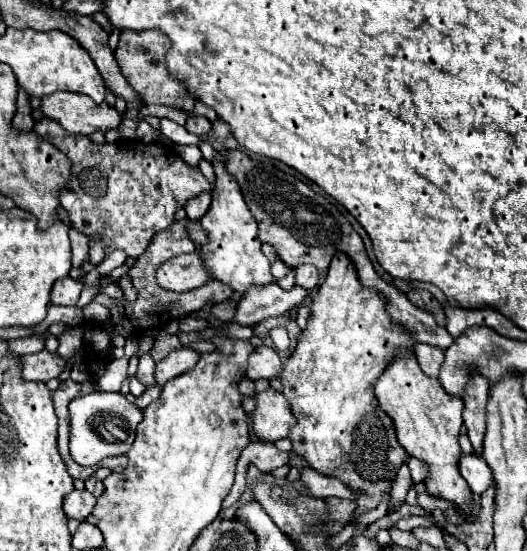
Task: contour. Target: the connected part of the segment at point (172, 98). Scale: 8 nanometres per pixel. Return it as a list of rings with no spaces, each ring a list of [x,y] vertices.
[[[122,30],[120,34],[120,42],[118,42],[118,48],[114,50],[116,54],[116,62],[124,74],[124,78],[128,80],[128,84],[140,94],[142,102],[144,104],[164,104],[164,106],[174,106],[174,108],[180,108],[180,110],[192,110],[194,108],[194,96],[188,92],[186,86],[182,86],[182,82],[178,78],[174,78],[168,68],[166,68],[166,52],[170,50],[170,42],[168,42],[168,36],[162,32],[162,30],[144,30],[142,34],[140,32],[132,32],[132,30]]]

